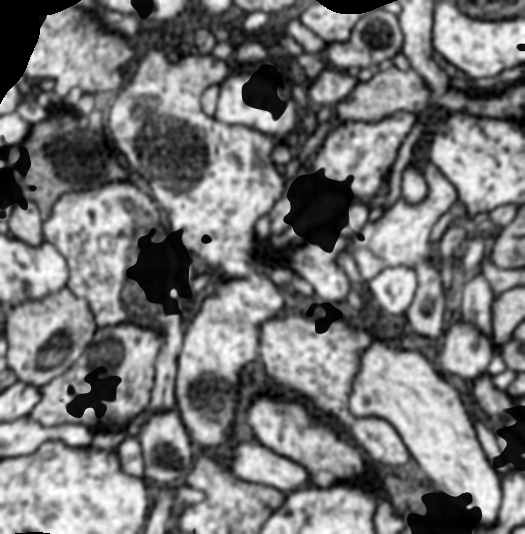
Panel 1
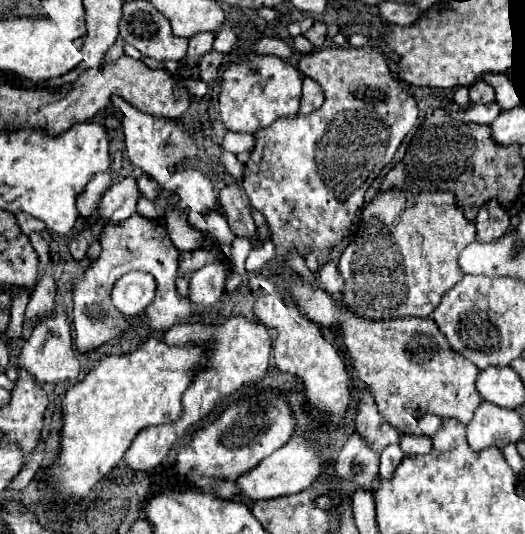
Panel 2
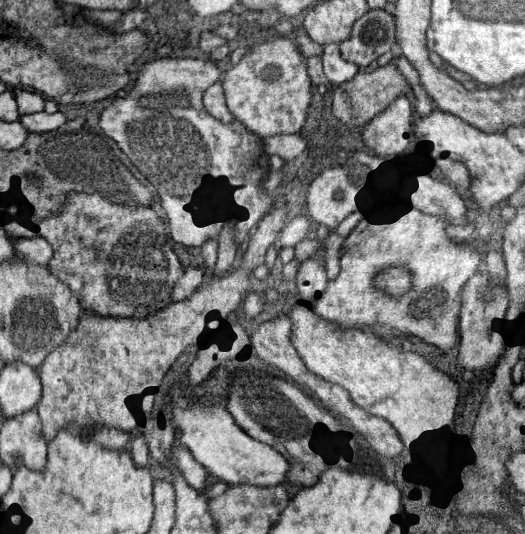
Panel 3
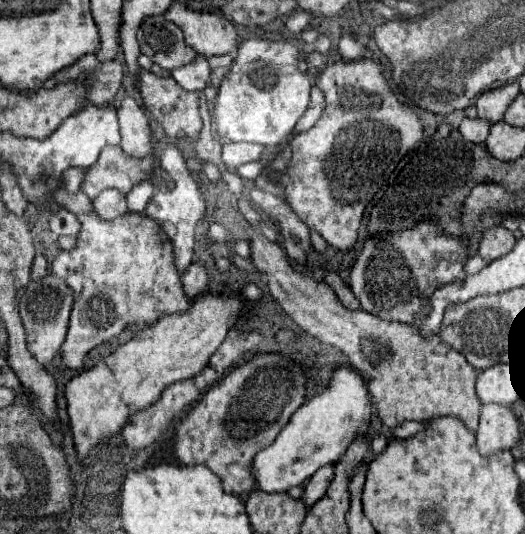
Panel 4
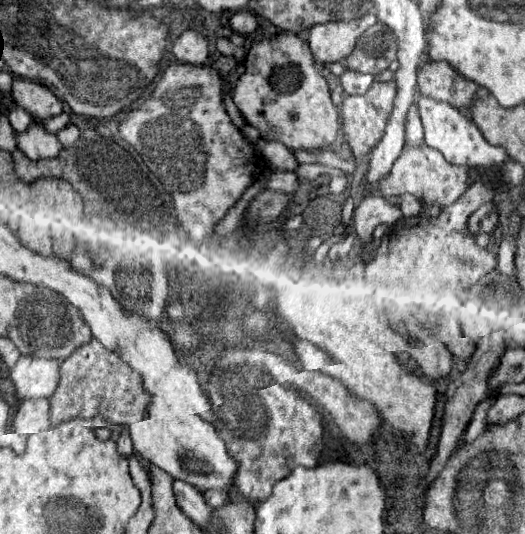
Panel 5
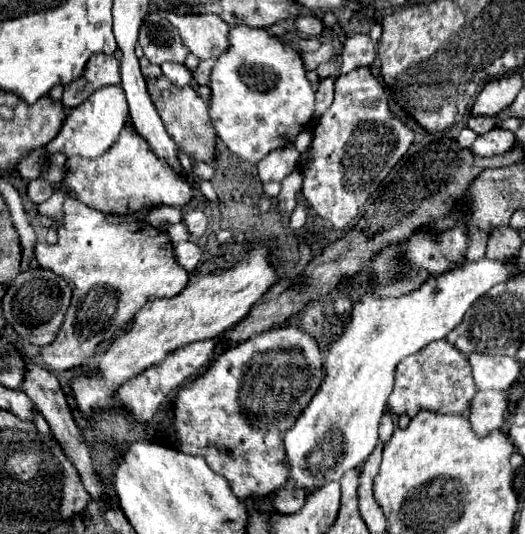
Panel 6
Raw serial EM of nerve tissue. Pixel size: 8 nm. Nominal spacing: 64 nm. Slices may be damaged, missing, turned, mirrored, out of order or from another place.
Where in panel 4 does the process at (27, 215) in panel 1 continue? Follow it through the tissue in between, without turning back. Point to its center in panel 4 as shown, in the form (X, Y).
(499, 241)

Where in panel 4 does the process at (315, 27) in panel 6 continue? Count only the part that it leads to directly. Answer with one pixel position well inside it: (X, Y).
(297, 23)

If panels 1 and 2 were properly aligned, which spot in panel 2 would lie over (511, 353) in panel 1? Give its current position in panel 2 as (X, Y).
(1, 360)

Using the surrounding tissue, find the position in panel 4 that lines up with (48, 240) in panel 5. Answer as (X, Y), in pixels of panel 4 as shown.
(482, 251)

